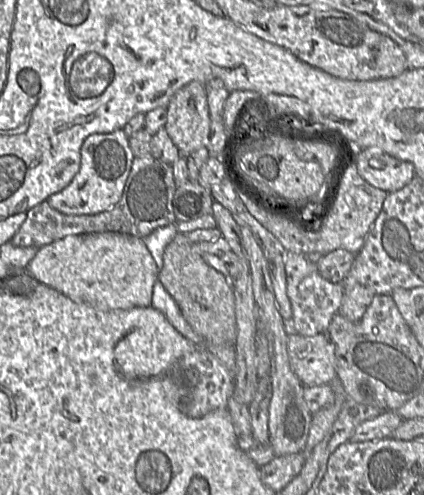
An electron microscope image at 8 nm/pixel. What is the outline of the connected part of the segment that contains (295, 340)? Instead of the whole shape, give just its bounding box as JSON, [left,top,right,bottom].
[288,333,336,386]

